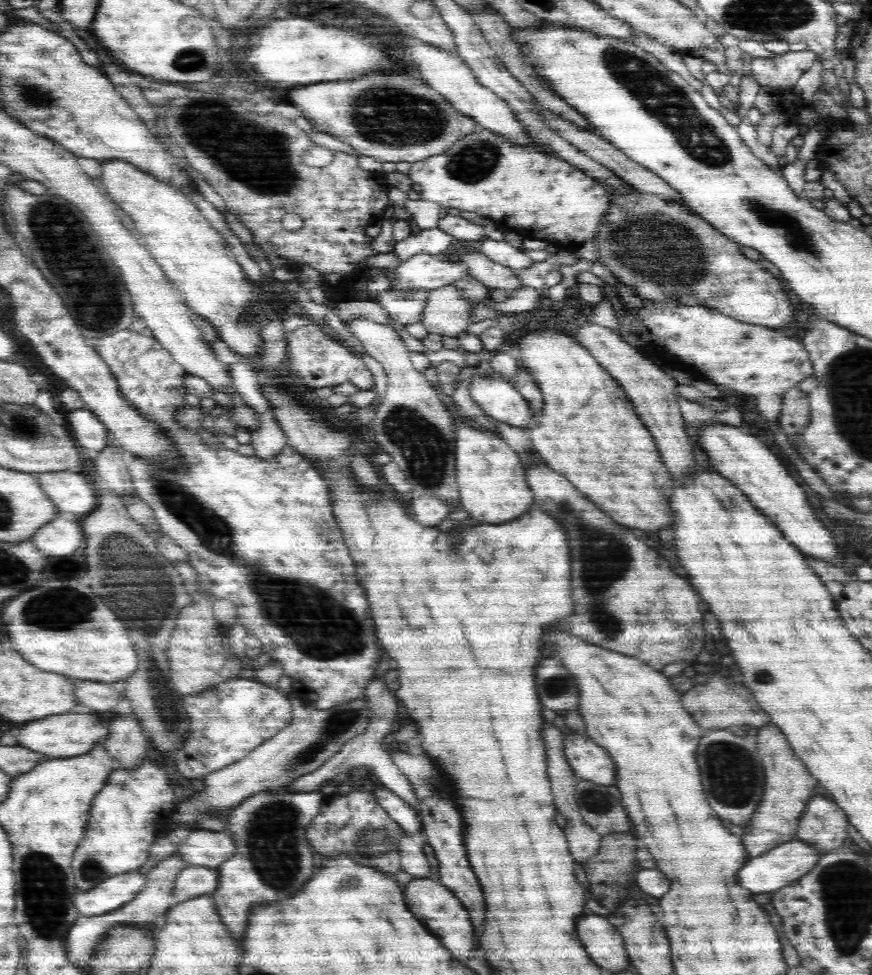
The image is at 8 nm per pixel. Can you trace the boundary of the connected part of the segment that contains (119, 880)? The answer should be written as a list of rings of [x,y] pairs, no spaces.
[[[134,872],[112,875],[90,891],[76,891],[72,905],[86,918],[105,915],[130,902],[146,884],[147,875]]]

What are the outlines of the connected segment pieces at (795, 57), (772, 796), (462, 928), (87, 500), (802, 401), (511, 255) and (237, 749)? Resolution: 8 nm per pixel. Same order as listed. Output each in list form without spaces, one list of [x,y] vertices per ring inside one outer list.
[[[806,48],[805,51],[790,51],[770,58],[752,58],[749,73],[756,77],[760,86],[792,88],[802,73],[816,62],[817,54]]]
[[[773,723],[762,726],[756,744],[765,774],[765,787],[757,811],[743,828],[744,832],[740,834],[745,852],[750,857],[760,856],[780,846],[782,842],[790,842],[796,838],[803,808],[812,794],[820,789],[820,785],[808,772],[806,765],[796,757],[785,733],[778,729],[778,726]]]
[[[426,877],[426,880],[422,880],[422,878],[420,878],[420,880],[414,880],[410,886],[406,886],[406,902],[408,902],[408,906],[410,906],[412,914],[414,914],[414,916],[416,916],[416,918],[418,918],[418,920],[424,924],[424,926],[428,926],[428,930],[432,930],[432,932],[434,932],[434,934],[436,934],[436,936],[442,940],[442,944],[444,944],[444,946],[446,946],[446,948],[448,948],[448,950],[450,950],[450,952],[452,952],[456,958],[472,958],[472,952],[476,950],[476,944],[474,944],[474,942],[476,942],[476,936],[474,936],[474,928],[470,928],[470,916],[468,916],[468,912],[462,908],[460,900],[458,900],[458,898],[456,898],[456,896],[454,896],[454,894],[452,894],[448,888],[444,888],[442,884],[438,884],[438,880],[428,880],[428,878],[431,877]]]
[[[48,472],[38,478],[49,499],[60,512],[89,514],[97,507],[96,492],[90,480],[76,472]]]
[[[794,386],[784,394],[779,424],[789,436],[798,436],[810,422],[811,408],[808,392]]]
[[[490,234],[480,242],[479,251],[491,258],[493,262],[505,265],[512,270],[526,270],[534,261],[524,251],[515,248],[496,234]]]
[[[234,678],[218,684],[212,691],[202,695],[182,695],[182,703],[189,714],[190,736],[180,756],[176,757],[176,768],[184,778],[205,778],[206,774],[220,771],[221,768],[237,763],[250,752],[266,743],[278,732],[293,722],[293,702],[277,692],[276,686],[268,686],[259,681]]]

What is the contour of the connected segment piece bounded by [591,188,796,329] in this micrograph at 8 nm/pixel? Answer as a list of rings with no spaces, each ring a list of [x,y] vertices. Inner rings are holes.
[[[607,190],[613,198],[613,208],[607,215],[601,234],[591,242],[598,249],[599,262],[612,273],[618,283],[626,284],[634,292],[654,300],[676,299],[678,303],[702,305],[716,309],[739,321],[770,328],[782,328],[795,322],[794,306],[784,293],[785,284],[773,278],[757,261],[741,254],[742,248],[730,238],[716,231],[706,220],[679,204],[666,202],[650,193]]]

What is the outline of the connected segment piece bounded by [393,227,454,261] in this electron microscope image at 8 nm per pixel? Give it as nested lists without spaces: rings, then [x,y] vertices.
[[[438,228],[420,230],[418,234],[411,234],[406,240],[395,243],[394,254],[401,261],[409,260],[412,256],[420,254],[437,255],[444,253],[452,244],[454,237]]]

